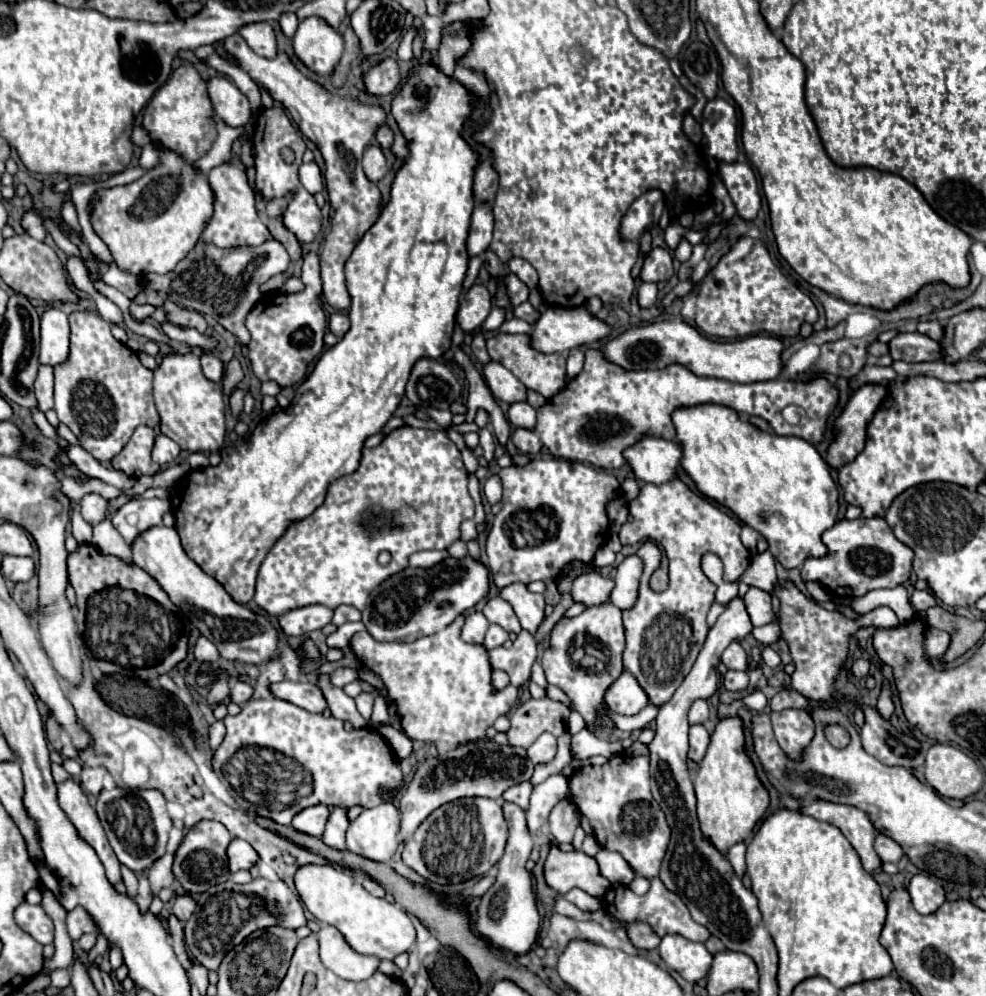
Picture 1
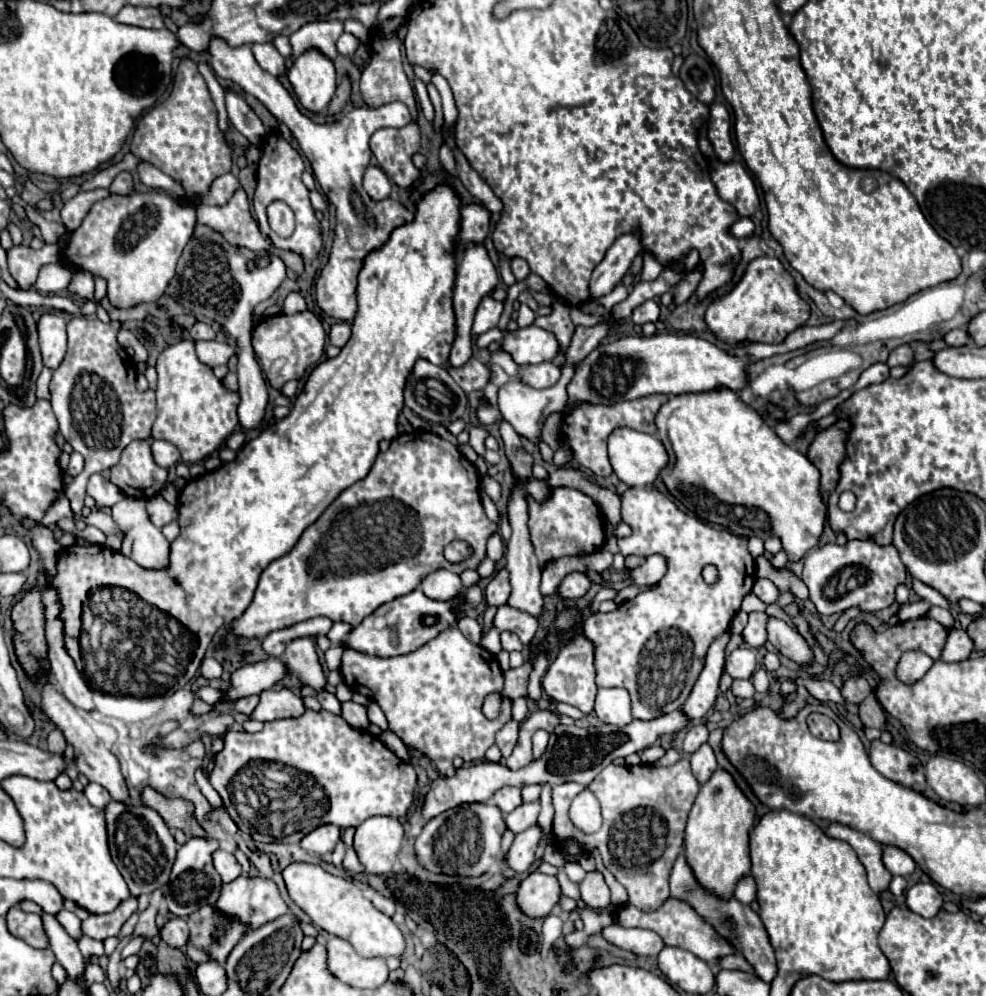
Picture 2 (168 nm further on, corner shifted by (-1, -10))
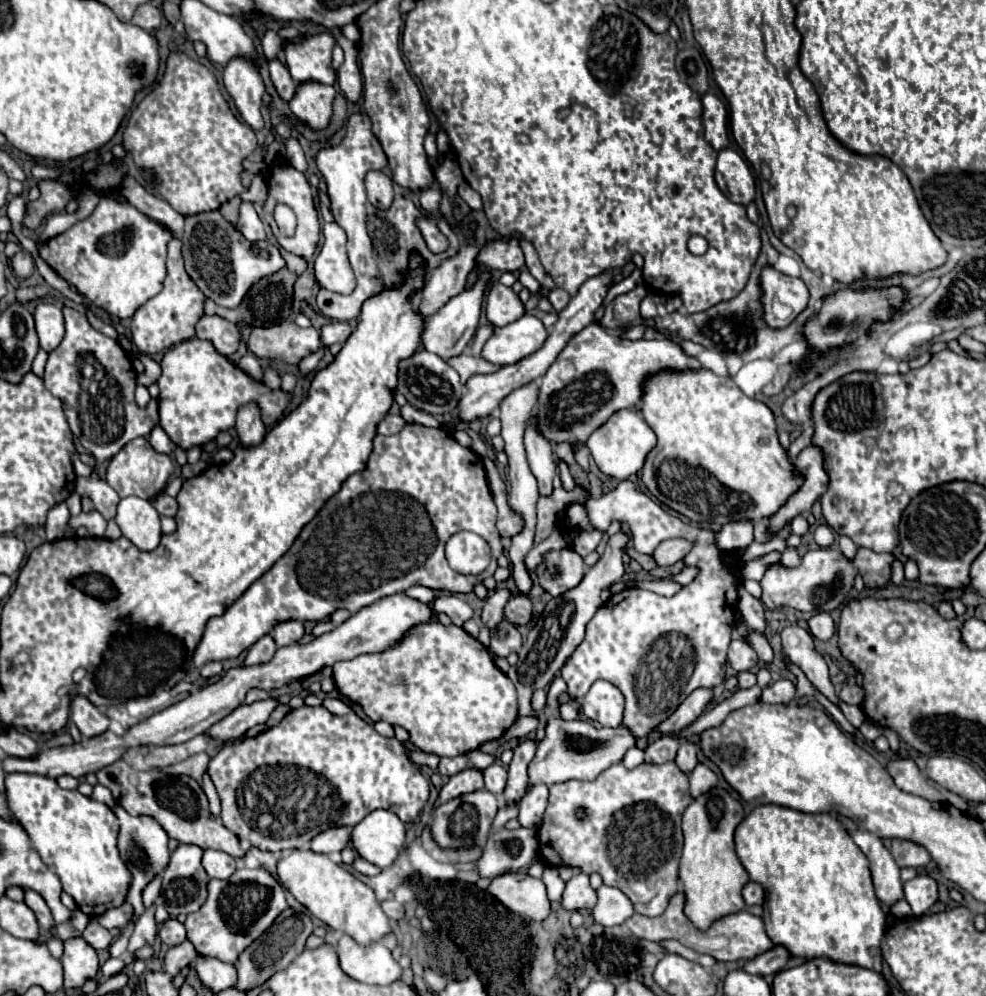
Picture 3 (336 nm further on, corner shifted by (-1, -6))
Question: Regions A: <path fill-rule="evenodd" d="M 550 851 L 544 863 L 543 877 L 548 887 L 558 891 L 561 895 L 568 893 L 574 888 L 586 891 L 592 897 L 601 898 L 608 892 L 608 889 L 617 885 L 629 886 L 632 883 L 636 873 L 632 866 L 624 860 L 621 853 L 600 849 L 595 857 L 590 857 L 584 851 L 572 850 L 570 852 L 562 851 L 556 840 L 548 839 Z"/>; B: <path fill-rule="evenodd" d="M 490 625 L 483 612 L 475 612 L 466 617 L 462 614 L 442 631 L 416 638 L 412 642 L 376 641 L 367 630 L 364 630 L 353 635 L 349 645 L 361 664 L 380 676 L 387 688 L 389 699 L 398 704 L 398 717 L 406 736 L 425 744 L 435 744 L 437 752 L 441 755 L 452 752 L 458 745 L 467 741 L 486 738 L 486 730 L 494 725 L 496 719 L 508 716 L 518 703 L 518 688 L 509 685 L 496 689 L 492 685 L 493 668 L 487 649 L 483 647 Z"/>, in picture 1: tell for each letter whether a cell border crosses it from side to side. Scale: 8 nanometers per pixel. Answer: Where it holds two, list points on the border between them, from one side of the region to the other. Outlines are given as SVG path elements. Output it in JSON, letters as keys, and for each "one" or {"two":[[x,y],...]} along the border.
{"A":{"two":[[595,857],[599,871],[613,885]]},"B":{"two":[[465,617],[460,629],[460,638],[472,645],[482,646]]}}

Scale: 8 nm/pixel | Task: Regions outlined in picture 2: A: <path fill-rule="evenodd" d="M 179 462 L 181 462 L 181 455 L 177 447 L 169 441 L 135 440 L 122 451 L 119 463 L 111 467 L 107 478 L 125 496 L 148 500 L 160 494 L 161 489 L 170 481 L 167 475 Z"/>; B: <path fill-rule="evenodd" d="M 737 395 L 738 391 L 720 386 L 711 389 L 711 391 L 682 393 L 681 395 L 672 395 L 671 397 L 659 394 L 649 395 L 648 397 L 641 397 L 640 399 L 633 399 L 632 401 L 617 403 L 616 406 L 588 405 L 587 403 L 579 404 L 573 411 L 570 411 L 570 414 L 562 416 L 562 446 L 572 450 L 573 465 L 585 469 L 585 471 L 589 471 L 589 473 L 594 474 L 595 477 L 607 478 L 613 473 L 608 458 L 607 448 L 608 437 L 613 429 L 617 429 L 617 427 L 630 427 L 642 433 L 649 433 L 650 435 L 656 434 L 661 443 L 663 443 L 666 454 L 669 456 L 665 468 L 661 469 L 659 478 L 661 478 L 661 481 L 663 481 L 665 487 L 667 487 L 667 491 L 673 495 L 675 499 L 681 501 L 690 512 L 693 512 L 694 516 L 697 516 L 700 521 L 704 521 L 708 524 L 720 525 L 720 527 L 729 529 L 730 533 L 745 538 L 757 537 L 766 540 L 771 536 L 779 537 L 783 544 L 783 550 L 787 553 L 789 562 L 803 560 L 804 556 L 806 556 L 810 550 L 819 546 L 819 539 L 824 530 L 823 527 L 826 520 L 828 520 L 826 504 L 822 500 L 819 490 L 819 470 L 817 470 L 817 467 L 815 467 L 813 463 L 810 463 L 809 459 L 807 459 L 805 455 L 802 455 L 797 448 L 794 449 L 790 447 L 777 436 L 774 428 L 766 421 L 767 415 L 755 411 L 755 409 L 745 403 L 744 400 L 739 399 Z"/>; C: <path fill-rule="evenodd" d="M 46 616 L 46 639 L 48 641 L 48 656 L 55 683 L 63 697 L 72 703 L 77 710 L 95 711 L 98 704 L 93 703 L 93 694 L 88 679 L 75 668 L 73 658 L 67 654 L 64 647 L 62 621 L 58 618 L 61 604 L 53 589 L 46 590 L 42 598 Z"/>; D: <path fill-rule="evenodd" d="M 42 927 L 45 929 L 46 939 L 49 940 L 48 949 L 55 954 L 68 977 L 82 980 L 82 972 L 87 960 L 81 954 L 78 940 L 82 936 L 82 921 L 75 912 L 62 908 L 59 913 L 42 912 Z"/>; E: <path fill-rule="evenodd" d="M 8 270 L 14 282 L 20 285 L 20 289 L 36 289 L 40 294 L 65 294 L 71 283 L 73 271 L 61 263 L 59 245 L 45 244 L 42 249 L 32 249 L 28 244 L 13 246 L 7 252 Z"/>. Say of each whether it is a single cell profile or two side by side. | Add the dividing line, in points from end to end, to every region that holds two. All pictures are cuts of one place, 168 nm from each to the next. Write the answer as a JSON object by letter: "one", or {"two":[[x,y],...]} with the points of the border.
{"A":{"two":[[151,440],[149,443],[152,458],[169,471]]},"B":{"two":[[668,397],[654,414],[653,421],[656,433]]},"C":"one","D":{"two":[[57,915],[56,917],[64,930],[77,940]]},"E":{"two":[[60,263],[46,263],[39,270],[32,287]]}}

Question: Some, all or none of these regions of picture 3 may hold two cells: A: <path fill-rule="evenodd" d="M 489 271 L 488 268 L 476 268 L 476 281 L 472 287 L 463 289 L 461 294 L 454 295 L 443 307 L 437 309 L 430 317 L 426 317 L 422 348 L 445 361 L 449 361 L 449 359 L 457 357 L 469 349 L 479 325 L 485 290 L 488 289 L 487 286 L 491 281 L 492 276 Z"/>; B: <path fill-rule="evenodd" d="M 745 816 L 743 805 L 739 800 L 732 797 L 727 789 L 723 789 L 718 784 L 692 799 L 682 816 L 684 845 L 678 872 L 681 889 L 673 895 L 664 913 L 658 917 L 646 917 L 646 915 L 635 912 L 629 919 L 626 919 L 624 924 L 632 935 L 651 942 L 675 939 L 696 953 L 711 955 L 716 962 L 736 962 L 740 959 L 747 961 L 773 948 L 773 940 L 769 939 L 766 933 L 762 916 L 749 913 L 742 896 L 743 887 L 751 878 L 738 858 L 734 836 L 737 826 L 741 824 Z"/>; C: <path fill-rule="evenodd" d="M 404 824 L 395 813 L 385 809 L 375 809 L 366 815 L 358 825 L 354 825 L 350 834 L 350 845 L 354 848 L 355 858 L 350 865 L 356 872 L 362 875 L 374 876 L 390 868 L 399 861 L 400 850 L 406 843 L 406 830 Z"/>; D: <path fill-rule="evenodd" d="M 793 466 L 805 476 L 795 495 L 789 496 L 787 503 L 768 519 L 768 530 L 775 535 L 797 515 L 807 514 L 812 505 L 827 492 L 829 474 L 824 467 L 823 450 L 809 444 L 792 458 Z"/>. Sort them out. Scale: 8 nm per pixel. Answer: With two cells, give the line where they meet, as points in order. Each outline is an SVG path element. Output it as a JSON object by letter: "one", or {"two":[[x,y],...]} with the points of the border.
{"A":"one","B":{"two":[[680,889],[685,898],[684,914],[698,928],[705,929],[725,914],[746,909]]},"C":{"two":[[356,854],[358,853],[381,870]]},"D":"one"}

